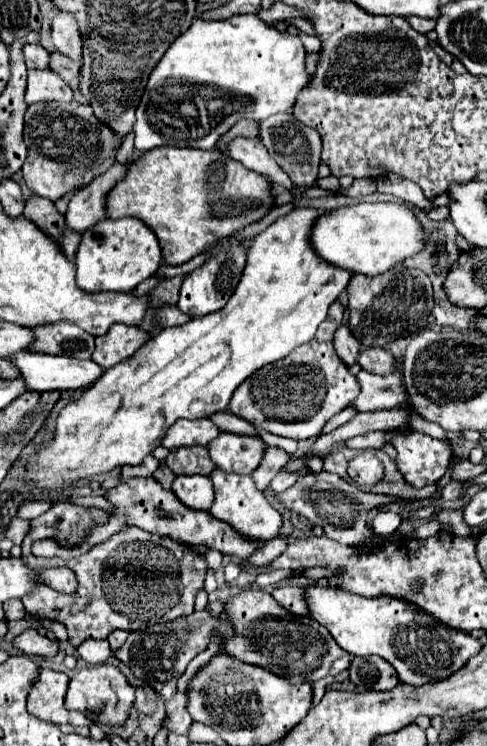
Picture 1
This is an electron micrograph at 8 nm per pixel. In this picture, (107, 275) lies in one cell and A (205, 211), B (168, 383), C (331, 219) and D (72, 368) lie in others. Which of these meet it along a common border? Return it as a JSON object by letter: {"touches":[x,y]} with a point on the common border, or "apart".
{"A":{"touches":[147,226]},"B":"apart","C":"apart","D":"apart"}

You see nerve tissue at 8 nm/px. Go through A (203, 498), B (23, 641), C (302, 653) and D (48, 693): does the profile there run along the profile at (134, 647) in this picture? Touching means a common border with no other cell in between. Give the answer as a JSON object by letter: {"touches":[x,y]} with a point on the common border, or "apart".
{"A":"apart","B":"apart","C":{"touches":[231,626]},"D":"apart"}

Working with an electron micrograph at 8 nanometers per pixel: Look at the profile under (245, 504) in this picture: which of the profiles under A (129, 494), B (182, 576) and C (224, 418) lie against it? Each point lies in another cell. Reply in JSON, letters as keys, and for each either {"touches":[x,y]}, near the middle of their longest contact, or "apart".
{"A":{"touches":[235,529]},"B":"apart","C":"apart"}

